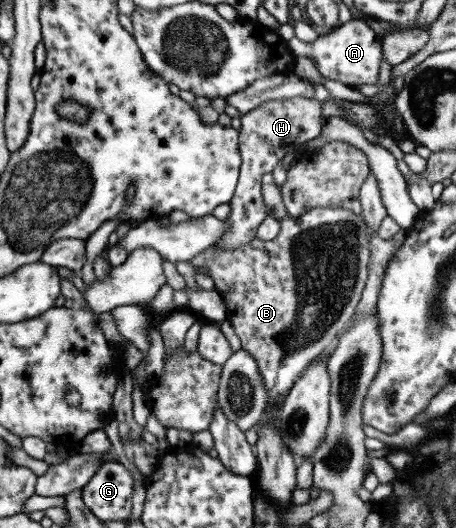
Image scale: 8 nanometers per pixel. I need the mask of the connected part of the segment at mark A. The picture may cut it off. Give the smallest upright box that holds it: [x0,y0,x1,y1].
[286,19,381,85]

